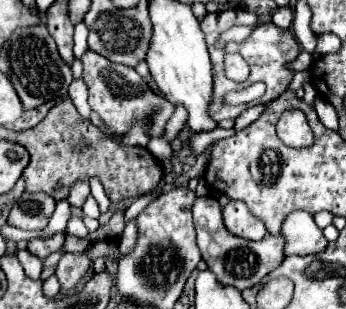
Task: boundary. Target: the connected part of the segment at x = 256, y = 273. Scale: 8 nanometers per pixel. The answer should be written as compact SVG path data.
M210 196L196 198L192 212L194 212L194 224L196 224L196 232L198 232L198 246L200 246L202 258L206 260L208 270L214 272L218 282L236 286L238 290L246 290L246 288L262 282L262 278L268 272L272 272L276 268L276 264L280 264L284 260L284 238L280 234L278 236L268 234L264 240L252 242L252 240L244 240L244 238L228 232L228 228L224 226L224 220L222 220L222 208L216 198L210 198Z

